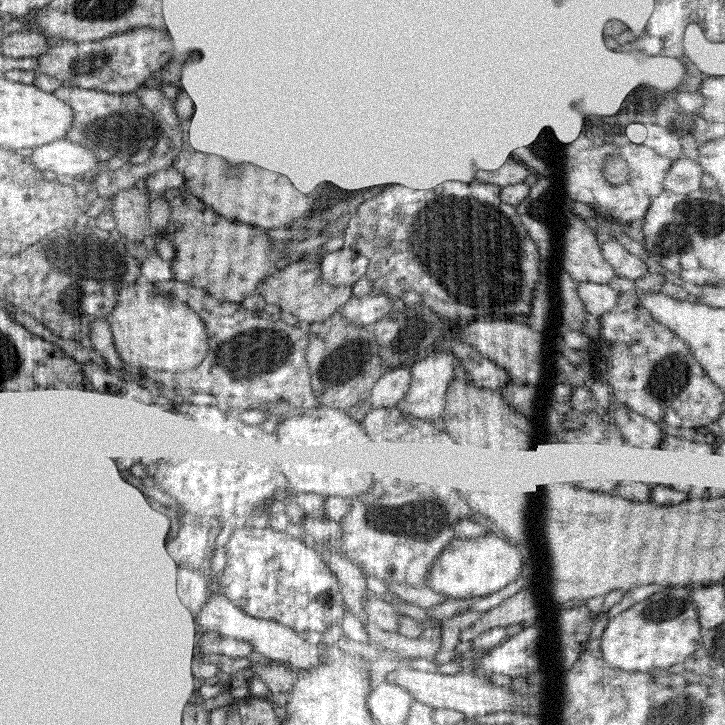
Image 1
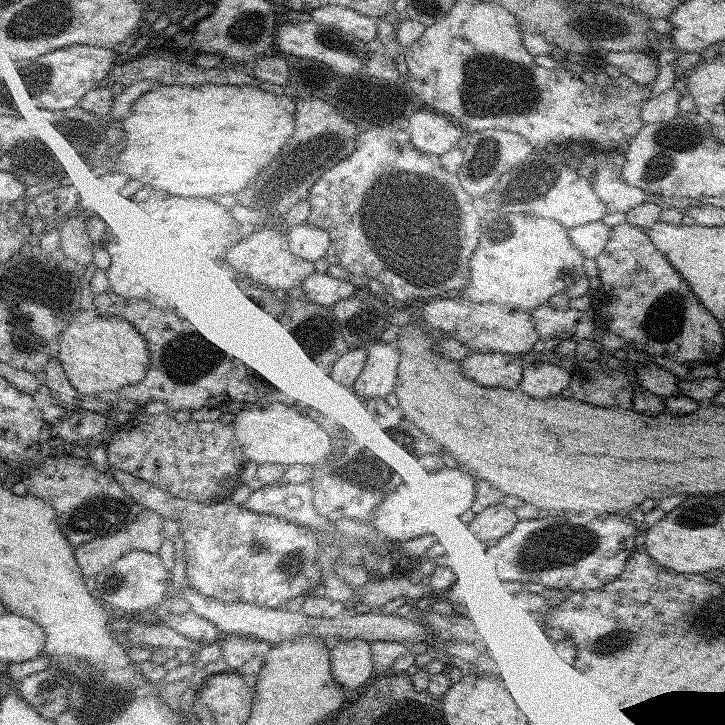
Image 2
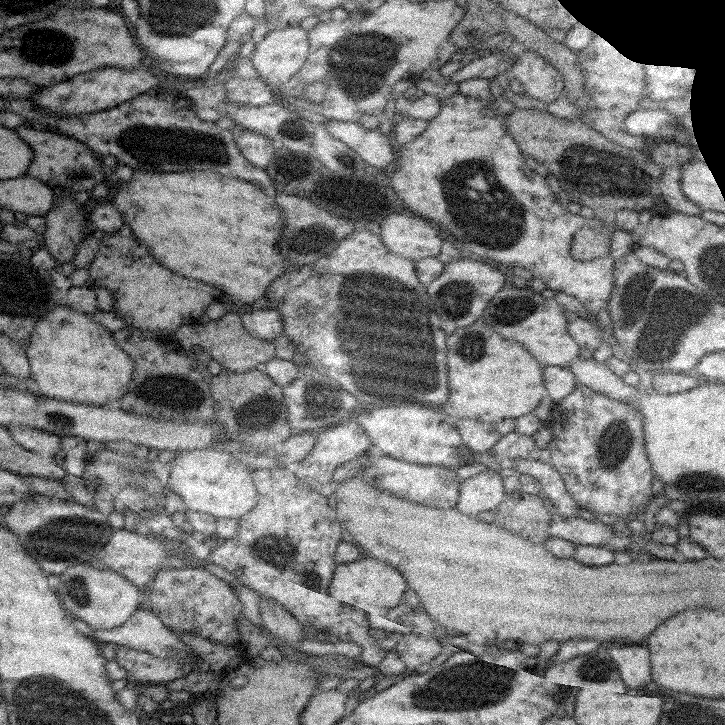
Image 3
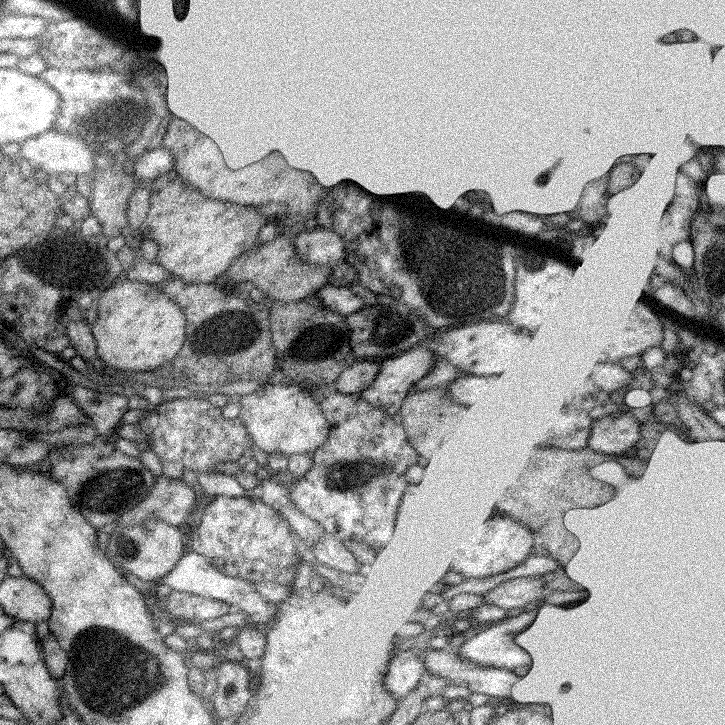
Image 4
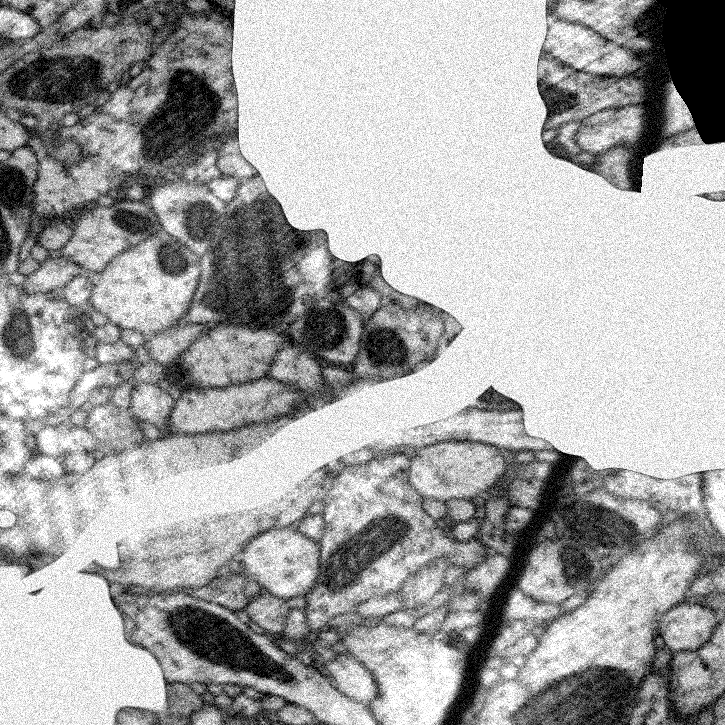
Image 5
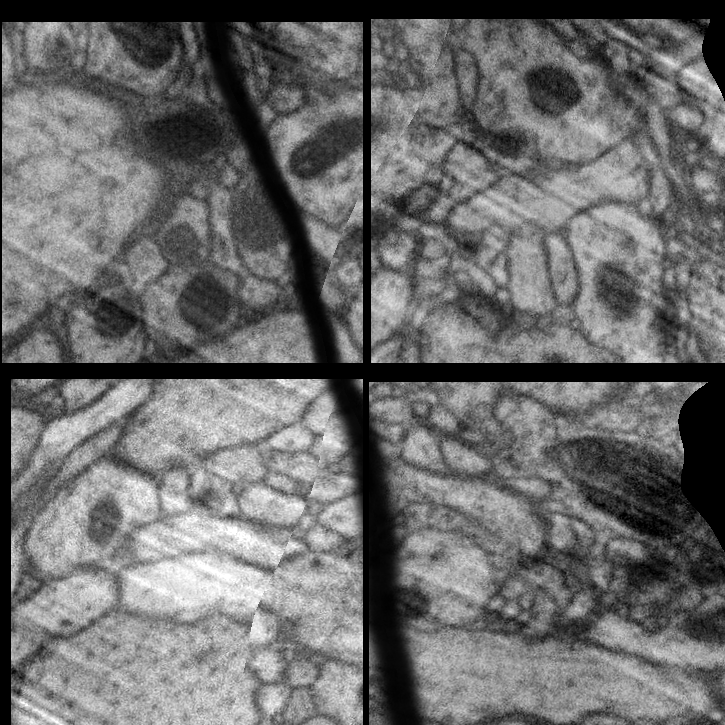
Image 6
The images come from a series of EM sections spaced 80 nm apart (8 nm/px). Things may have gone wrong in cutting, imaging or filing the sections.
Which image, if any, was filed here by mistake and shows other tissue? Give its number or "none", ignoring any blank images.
6

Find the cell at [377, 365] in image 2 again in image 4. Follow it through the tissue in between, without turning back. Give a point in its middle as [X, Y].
[400, 373]

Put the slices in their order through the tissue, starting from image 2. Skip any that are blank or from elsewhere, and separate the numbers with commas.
2, 1, 4, 3, 5

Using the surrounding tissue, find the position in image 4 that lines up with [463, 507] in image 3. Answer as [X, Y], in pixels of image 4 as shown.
[599, 447]

